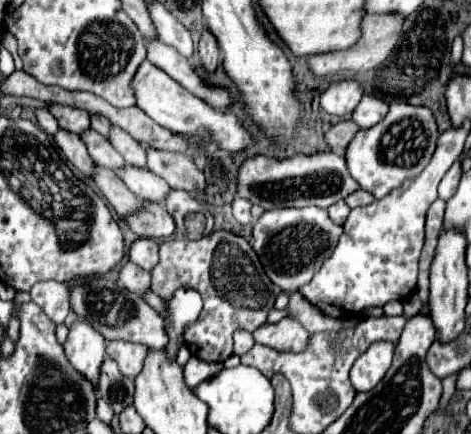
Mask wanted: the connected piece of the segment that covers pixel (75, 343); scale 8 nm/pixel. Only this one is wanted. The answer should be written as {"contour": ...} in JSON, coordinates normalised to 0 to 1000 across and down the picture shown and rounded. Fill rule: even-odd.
{"contour":[[[159,740],[146,753],[138,786],[138,818],[151,841],[206,887],[210,850],[223,827],[223,781],[185,740]]]}

